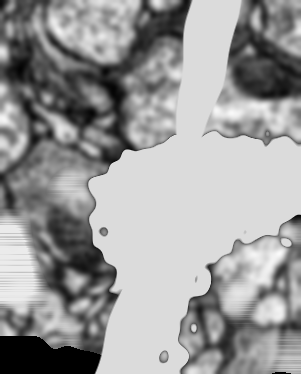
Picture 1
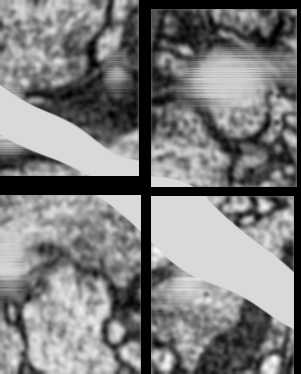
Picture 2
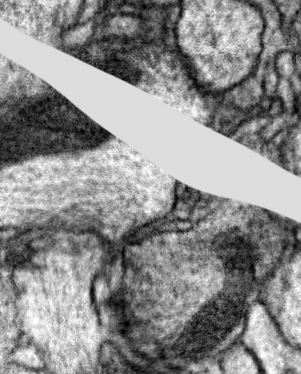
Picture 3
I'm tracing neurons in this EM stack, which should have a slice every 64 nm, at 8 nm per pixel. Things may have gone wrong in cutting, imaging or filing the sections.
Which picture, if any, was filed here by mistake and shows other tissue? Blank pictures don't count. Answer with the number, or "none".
none

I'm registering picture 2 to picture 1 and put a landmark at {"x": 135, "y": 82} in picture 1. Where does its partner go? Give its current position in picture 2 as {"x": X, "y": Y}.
{"x": 208, "y": 151}

